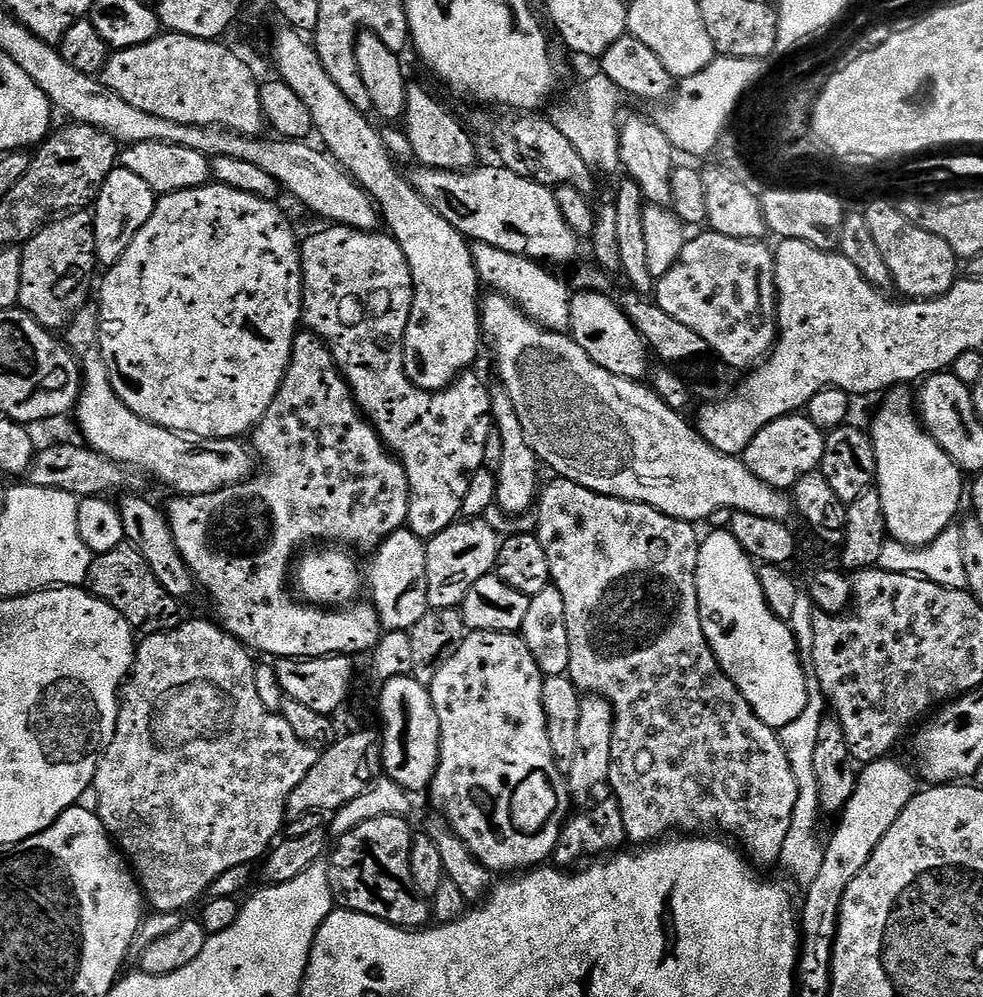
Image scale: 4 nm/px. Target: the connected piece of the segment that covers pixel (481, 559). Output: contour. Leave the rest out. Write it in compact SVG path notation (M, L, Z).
M484 518L461 519L427 541L426 582L429 609L459 609L466 594L470 594L470 586L474 586L478 578L489 575L495 569L501 543L501 533L495 532Z

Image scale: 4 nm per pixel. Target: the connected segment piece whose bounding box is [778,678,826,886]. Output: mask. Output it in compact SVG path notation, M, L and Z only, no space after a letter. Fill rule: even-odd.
M812 678L808 681L808 701L806 710L794 718L778 735L786 750L786 758L790 758L792 773L798 784L798 806L794 806L794 818L790 824L790 834L786 834L786 846L782 846L779 863L788 867L788 872L801 886L807 886L818 878L818 870L822 870L825 841L820 840L820 799L818 798L818 782L814 778L814 745L818 742L818 726L826 719L826 701L820 684Z

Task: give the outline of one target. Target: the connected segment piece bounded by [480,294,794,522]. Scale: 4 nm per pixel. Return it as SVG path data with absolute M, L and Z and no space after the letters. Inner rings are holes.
M488 294L483 297L480 309L480 326L487 347L489 344L493 354L496 355L496 368L500 371L501 382L504 383L501 384L503 391L508 393L510 402L514 402L514 410L518 410L518 419L522 422L522 430L526 430L526 442L530 442L541 465L548 467L549 464L556 471L553 473L559 479L569 480L603 496L613 496L619 500L632 500L636 504L645 504L651 508L657 508L662 514L689 522L707 521L708 516L714 514L714 510L722 510L723 508L731 508L733 512L758 514L758 518L772 518L783 522L789 519L788 515L793 515L793 501L781 489L766 486L766 482L762 482L754 474L750 474L750 470L744 465L740 456L727 456L714 450L714 446L710 446L704 441L695 427L689 421L687 424L683 420L685 417L681 413L666 406L663 398L657 392L653 392L647 383L618 378L614 374L610 374L610 370L602 370L602 366L598 366L598 362L594 362L590 358L590 354L586 354L586 350L582 350L582 346L578 346L578 342L572 339L571 335L551 332L541 324L535 324L521 308L516 304L511 304L507 298L499 294Z

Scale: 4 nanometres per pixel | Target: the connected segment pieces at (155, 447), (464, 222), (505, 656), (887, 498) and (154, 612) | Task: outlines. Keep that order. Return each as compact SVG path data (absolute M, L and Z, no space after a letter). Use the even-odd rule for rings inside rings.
M102 362L82 372L80 398L74 417L80 423L83 443L106 459L125 465L145 477L153 476L180 496L214 494L223 488L245 483L253 475L254 456L247 443L235 440L201 440L183 432L171 432L149 420L143 420L114 390L110 374Z
M423 166L413 167L410 179L414 190L450 222L469 241L498 246L510 254L529 256L531 260L568 264L582 244L562 218L562 210L555 201L553 189L530 178L522 178L509 168L477 166L467 172L447 172Z
M469 631L462 646L458 646L458 650L454 650L450 662L446 662L446 666L442 666L442 670L438 670L438 674L434 674L430 685L434 708L438 712L438 721L441 723L440 765L436 768L430 785L432 804L437 808L433 809L438 813L440 819L450 825L454 834L458 834L458 838L462 838L462 842L466 842L470 854L474 854L474 858L478 858L478 862L482 862L482 866L486 866L493 874L500 874L500 872L520 874L525 870L543 865L547 861L544 859L547 856L549 859L555 853L560 832L564 829L564 822L570 815L570 797L566 776L556 764L548 737L548 719L544 713L544 699L542 698L544 677L538 662L534 662L534 654L530 654L526 642L521 640L517 633Z
M907 387L891 389L883 397L884 405L880 408L880 413L872 420L870 435L874 446L874 458L876 459L876 482L875 491L880 493L882 498L882 510L886 518L888 535L897 544L905 544L907 548L924 548L934 538L938 538L944 533L945 528L953 527L954 520L950 517L960 508L960 499L965 499L966 482L960 468L934 442L932 435L927 432L924 425L920 423L917 413L914 411L914 396L908 393ZM936 516L944 516L940 524L936 524Z
M128 542L93 559L86 588L102 602L114 606L114 610L118 610L118 614L122 614L122 618L130 622L132 631L141 637L174 630L186 619L185 613L180 613L181 601L162 588L145 558Z

